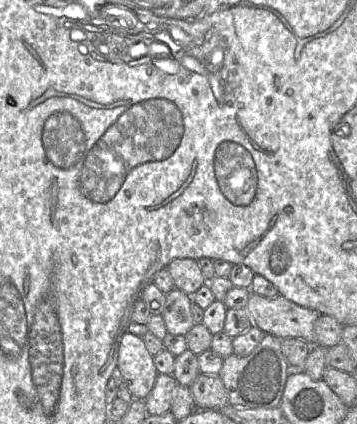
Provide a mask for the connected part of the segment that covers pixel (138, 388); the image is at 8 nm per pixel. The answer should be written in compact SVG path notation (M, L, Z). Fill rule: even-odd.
M128 331L120 342L117 374L134 400L145 400L149 396L159 374L143 339Z

